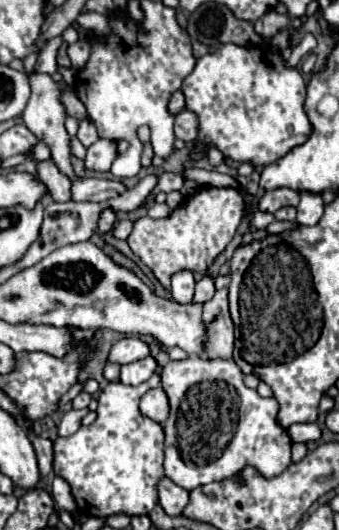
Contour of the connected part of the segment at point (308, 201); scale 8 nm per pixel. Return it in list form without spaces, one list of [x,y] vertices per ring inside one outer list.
[[[301,193],[301,203],[297,205],[297,221],[301,225],[315,225],[323,215],[323,199],[319,193]]]

